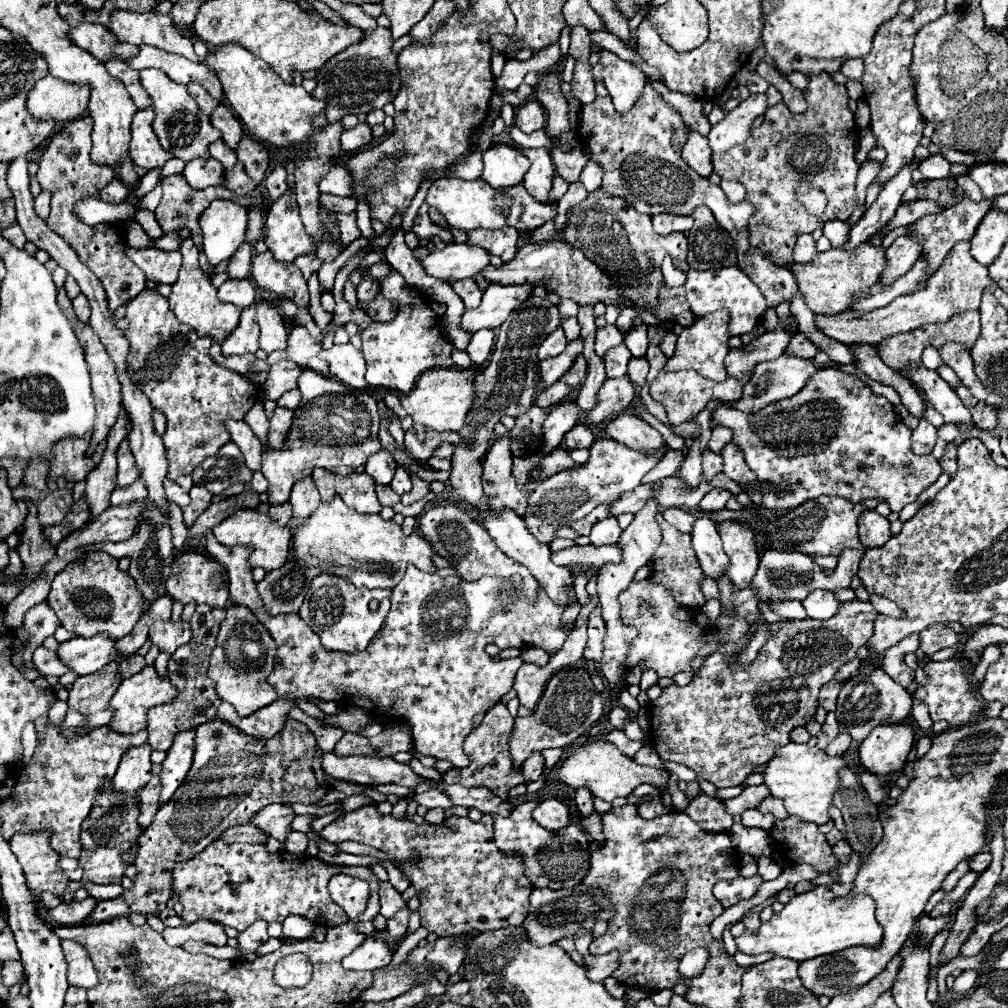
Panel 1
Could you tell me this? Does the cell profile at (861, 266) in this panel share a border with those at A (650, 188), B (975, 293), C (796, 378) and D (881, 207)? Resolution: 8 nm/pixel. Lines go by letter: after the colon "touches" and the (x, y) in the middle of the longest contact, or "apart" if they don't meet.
A: touches (793, 276)
B: touches (832, 314)
C: apart
D: touches (855, 247)

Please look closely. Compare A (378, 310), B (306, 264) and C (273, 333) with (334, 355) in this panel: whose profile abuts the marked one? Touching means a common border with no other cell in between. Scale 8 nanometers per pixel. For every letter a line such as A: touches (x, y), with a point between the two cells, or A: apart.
A: apart
B: apart
C: apart

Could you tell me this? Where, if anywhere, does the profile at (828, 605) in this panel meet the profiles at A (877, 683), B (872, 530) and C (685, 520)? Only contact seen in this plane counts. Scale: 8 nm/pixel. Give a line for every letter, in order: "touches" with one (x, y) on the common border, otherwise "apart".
A: apart
B: apart
C: apart

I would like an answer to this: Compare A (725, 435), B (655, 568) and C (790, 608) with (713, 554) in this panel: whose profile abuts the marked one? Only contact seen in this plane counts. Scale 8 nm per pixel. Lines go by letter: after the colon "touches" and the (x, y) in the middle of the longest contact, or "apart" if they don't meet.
A: apart
B: touches (696, 556)
C: apart

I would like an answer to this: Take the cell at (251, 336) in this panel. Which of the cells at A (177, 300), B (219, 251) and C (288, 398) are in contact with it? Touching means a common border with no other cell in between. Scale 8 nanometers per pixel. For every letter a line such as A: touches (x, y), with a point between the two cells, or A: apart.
A: touches (234, 328)
B: apart
C: apart

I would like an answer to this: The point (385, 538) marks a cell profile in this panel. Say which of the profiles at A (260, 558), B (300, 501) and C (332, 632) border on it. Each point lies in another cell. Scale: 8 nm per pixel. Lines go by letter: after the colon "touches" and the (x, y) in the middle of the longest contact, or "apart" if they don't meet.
A: touches (291, 541)
B: touches (306, 518)
C: touches (353, 583)

